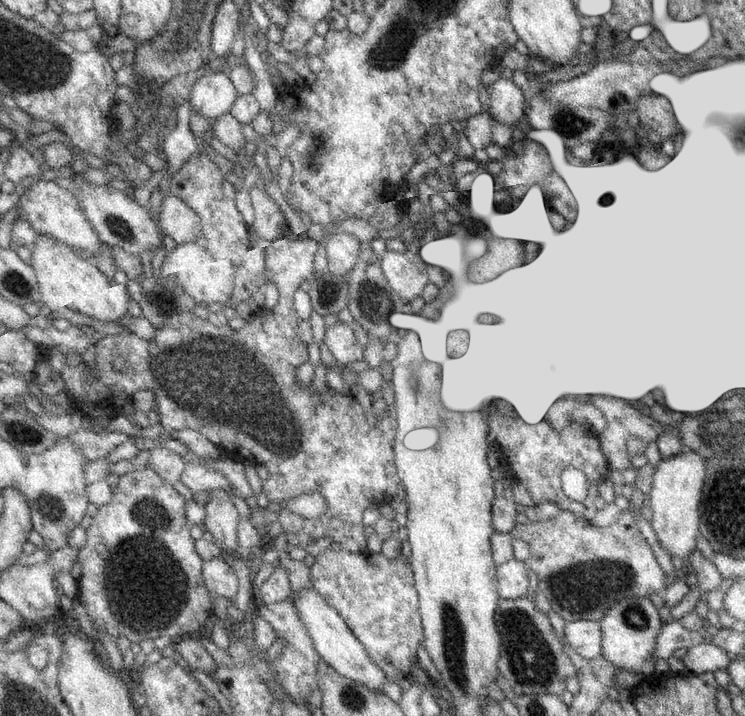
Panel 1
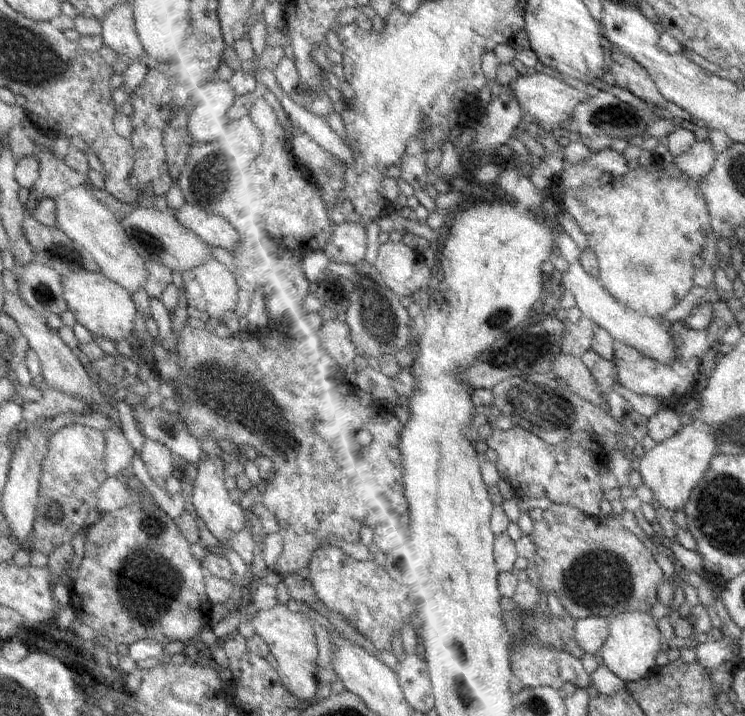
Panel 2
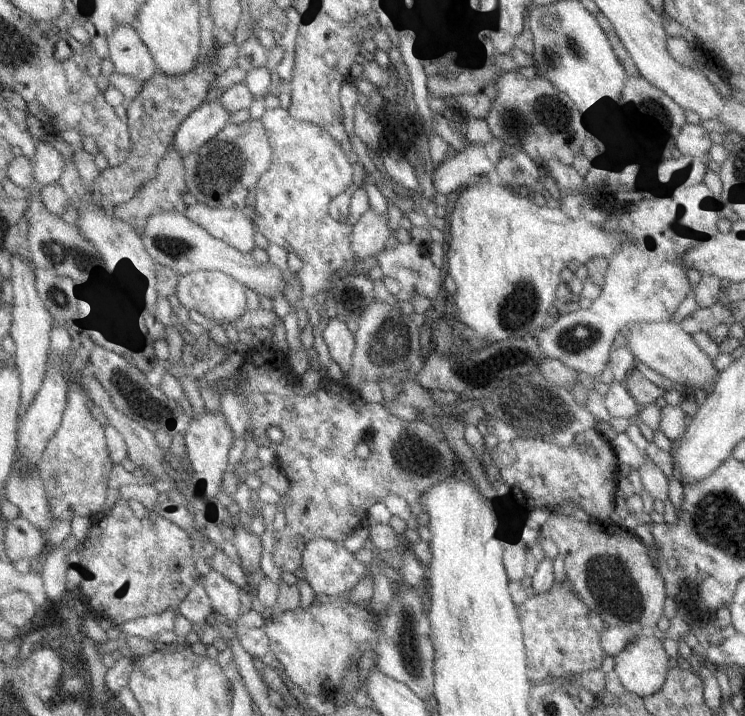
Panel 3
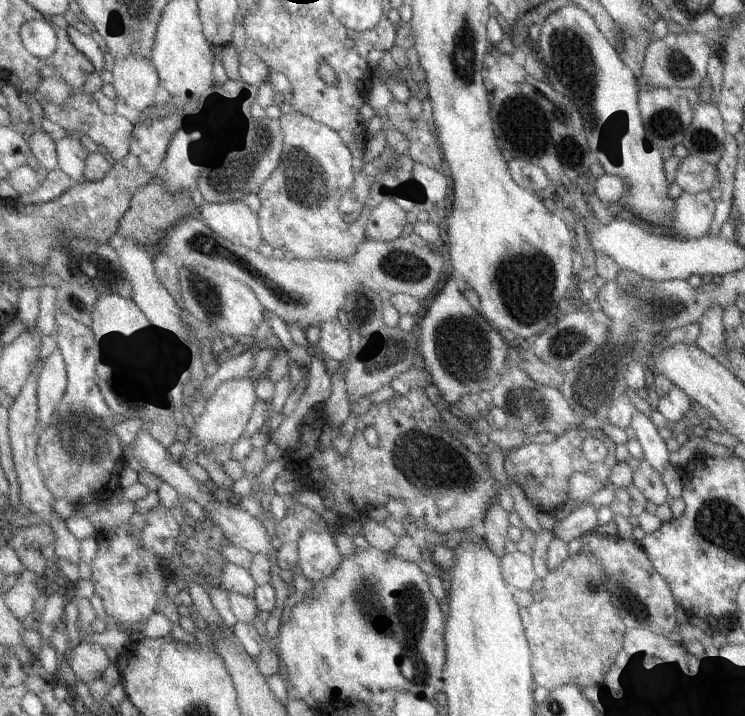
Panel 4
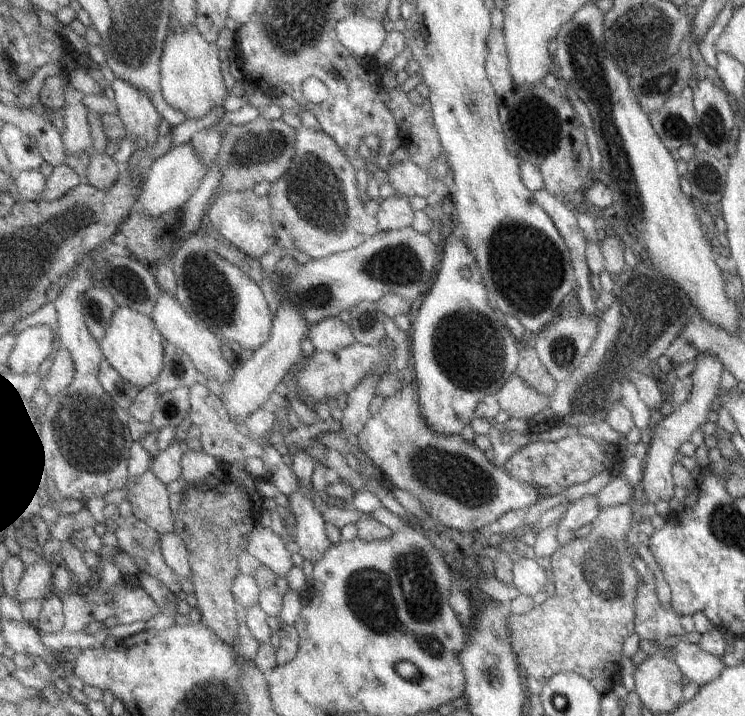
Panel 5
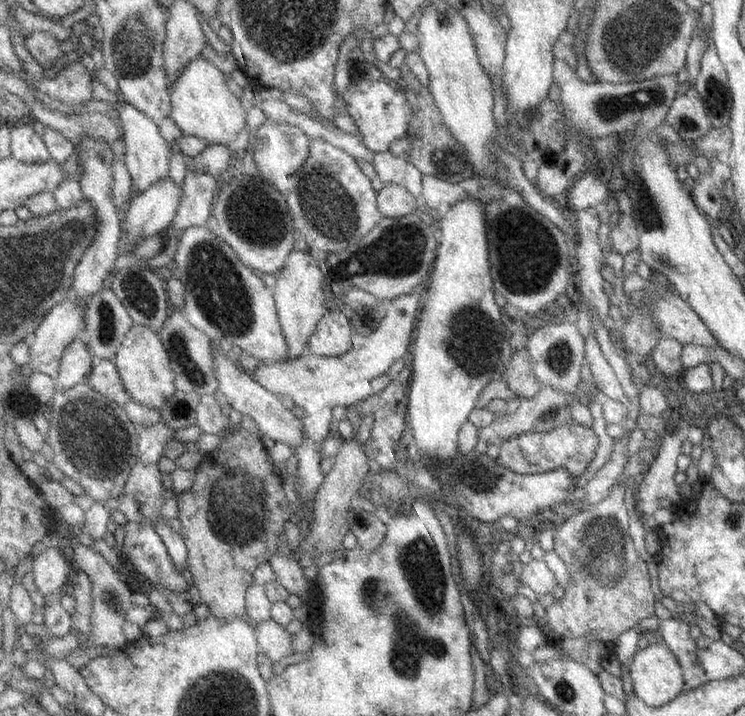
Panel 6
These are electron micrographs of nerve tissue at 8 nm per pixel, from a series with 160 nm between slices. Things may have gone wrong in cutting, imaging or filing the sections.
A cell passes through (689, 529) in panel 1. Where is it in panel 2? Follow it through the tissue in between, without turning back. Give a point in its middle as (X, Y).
(742, 383)

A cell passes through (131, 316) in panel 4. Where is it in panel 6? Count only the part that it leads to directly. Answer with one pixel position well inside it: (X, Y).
(147, 370)

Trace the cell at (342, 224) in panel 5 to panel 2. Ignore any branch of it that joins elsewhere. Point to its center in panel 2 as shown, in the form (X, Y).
(287, 195)

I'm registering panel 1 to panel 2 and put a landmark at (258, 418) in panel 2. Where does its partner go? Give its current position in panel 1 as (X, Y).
(263, 412)

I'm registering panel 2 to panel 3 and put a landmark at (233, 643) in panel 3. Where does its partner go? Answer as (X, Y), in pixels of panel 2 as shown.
(235, 647)

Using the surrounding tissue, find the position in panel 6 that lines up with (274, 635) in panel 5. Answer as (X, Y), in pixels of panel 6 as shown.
(277, 641)

